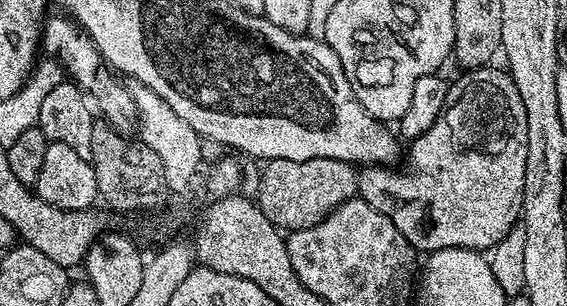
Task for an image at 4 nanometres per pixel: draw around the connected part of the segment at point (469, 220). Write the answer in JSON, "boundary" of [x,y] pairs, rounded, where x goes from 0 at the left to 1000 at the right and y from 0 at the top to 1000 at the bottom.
{"boundary":[[[875,212],[825,225],[817,242],[813,258],[799,255],[795,261],[787,304],[787,343],[780,343],[780,369],[772,369],[772,395],[765,408],[758,408],[758,422],[751,435],[744,435],[744,448],[725,458],[721,480],[727,484],[721,493],[718,484],[716,507],[727,516],[727,546],[734,559],[691,559],[698,552],[684,539],[642,539],[628,565],[628,618],[633,650],[646,657],[646,670],[653,670],[653,683],[667,683],[667,696],[688,709],[688,722],[695,722],[695,748],[702,748],[702,761],[709,761],[709,775],[716,775],[716,788],[723,788],[723,801],[735,827],[760,827],[772,814],[801,814],[802,807],[848,827],[866,824],[901,761],[905,742],[919,725],[924,699],[928,353],[921,343],[921,317],[914,317],[914,291],[907,278],[903,248],[896,242],[894,229],[882,222],[880,232]]]}

